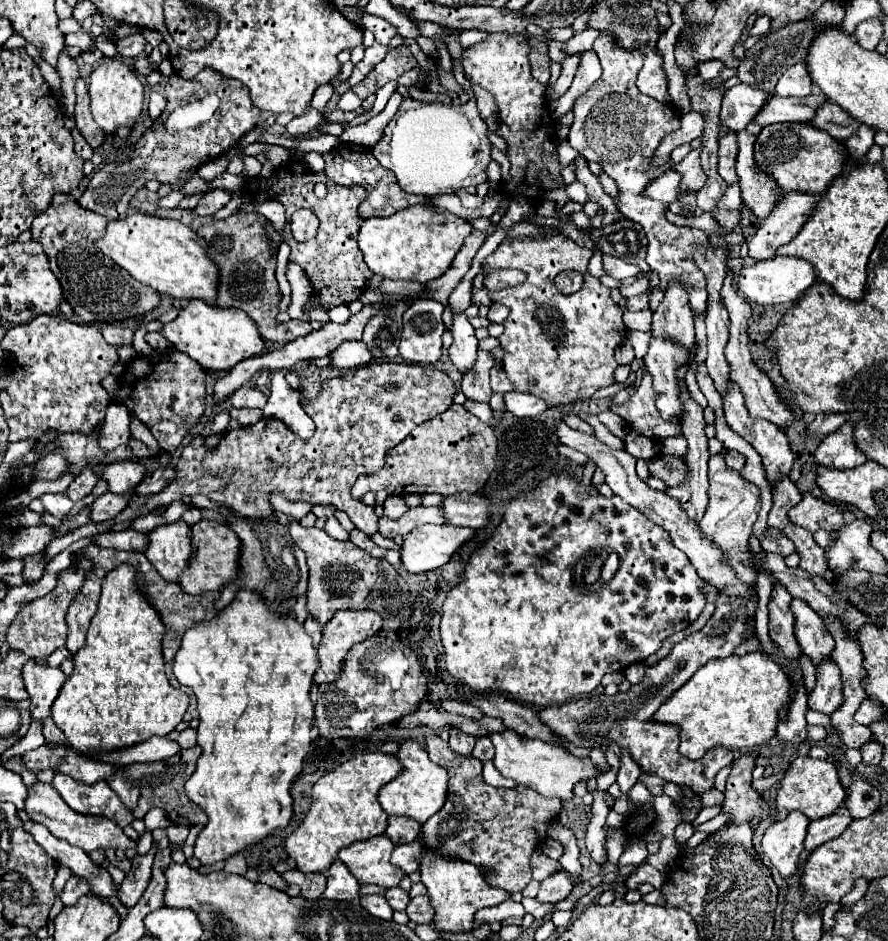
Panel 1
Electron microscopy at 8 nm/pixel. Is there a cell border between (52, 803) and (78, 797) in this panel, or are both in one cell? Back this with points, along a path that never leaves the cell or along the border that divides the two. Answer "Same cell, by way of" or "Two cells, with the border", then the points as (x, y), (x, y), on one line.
Two cells, with the border (52, 784), (63, 798), (63, 801), (72, 810), (83, 815), (102, 815), (104, 818), (118, 822), (123, 828)

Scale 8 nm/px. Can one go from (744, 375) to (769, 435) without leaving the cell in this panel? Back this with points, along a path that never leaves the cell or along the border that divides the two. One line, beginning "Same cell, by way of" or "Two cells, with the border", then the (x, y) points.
Two cells, with the border (730, 380), (735, 380), (735, 383), (739, 385), (745, 398), (745, 405), (752, 416), (755, 416), (757, 419), (766, 419), (782, 428)

